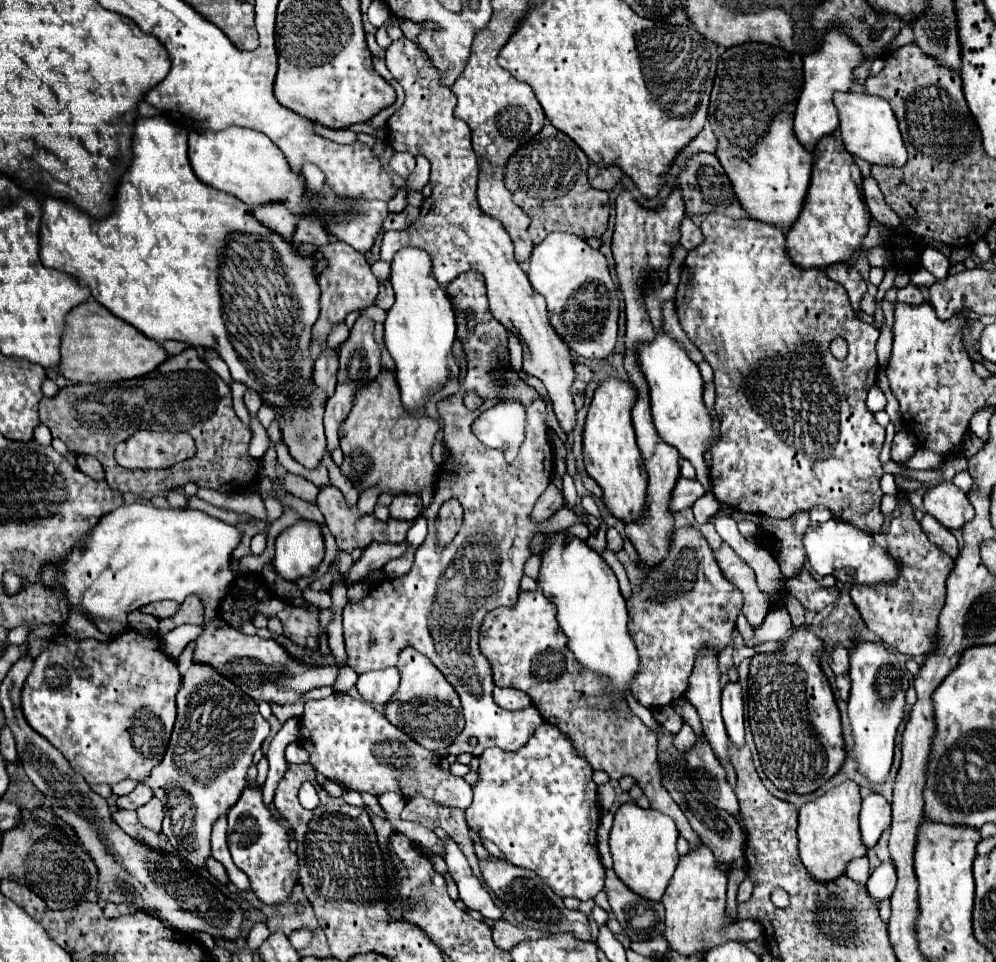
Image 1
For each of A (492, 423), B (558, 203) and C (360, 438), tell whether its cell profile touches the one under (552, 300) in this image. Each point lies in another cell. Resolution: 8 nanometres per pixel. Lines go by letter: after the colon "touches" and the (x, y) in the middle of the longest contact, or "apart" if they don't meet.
A: apart
B: touches (562, 232)
C: apart

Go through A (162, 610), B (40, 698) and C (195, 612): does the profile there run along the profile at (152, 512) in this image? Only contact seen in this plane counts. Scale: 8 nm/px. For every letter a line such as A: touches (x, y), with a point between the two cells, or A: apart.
A: touches (160, 600)
B: touches (162, 649)
C: touches (202, 605)

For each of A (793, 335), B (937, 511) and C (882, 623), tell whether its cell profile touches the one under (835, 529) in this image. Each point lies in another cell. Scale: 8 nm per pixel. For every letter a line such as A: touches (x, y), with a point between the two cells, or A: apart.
A: touches (853, 524)
B: apart
C: touches (883, 581)

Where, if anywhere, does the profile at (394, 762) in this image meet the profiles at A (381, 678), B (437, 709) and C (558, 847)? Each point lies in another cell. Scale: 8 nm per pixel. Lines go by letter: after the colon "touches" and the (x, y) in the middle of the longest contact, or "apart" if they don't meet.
A: touches (368, 702)
B: touches (405, 733)
C: touches (472, 797)

